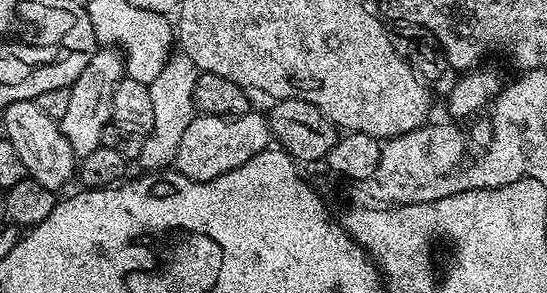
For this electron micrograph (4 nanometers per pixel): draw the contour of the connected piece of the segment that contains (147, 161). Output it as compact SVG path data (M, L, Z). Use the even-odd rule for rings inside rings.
M181 50L173 51L162 71L148 85L150 100L153 102L154 124L151 132L143 139L142 152L136 159L137 165L141 165L146 172L160 172L167 169L176 158L179 141L182 140L186 127L197 116L196 105L194 104L194 84L197 83L197 76L200 71L194 60Z

